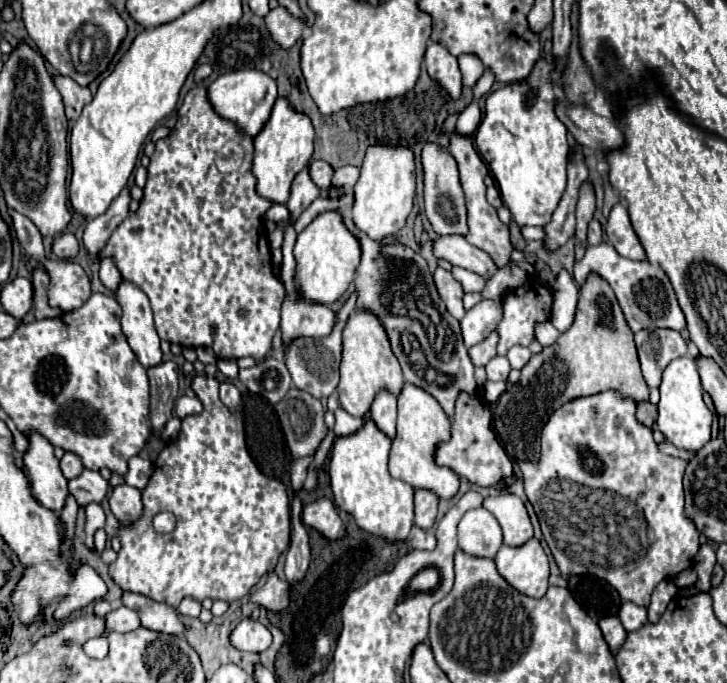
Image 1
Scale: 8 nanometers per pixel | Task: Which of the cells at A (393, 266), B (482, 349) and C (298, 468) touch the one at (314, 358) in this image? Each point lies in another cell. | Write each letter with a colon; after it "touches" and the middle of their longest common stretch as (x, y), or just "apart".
A: touches (355, 300)
B: apart
C: apart

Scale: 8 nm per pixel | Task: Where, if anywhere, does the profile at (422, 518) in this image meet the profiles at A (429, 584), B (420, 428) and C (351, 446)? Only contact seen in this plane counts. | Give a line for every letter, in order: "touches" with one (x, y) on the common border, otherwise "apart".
A: apart
B: touches (431, 492)
C: touches (413, 507)

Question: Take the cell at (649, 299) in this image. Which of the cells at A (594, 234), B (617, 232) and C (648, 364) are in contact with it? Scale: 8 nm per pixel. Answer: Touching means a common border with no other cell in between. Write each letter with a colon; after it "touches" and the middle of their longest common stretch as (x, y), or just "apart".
A: touches (596, 244)
B: touches (622, 254)
C: touches (658, 328)

